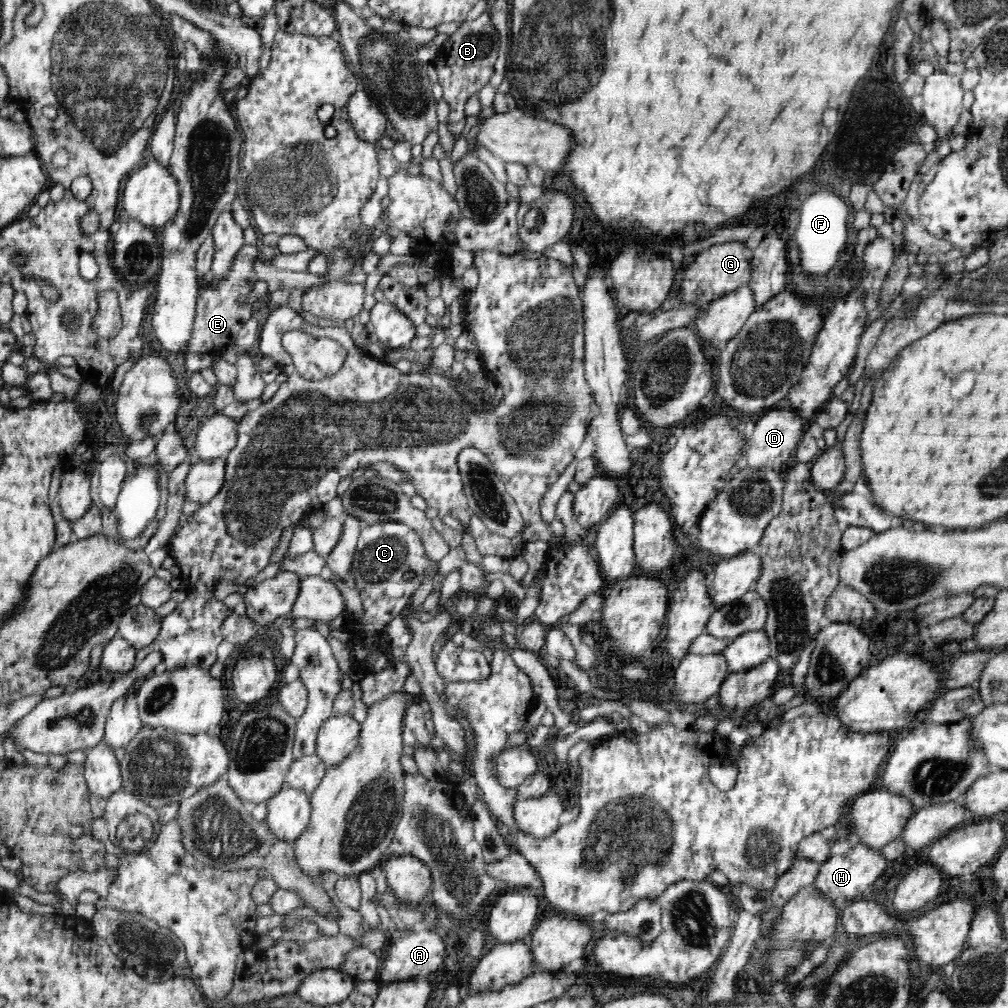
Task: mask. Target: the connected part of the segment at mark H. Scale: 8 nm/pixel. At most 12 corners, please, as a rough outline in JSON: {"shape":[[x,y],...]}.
{"shape":[[856,845],[830,855],[814,888],[853,899],[888,868],[880,849]]}

